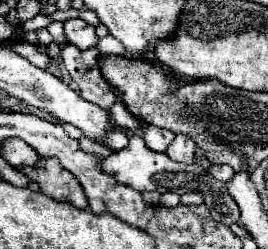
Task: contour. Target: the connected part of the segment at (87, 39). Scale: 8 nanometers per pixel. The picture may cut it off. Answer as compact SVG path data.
M81 18L65 20L65 36L67 36L67 42L73 44L73 46L77 46L81 52L93 48L99 42L95 26L87 24Z

